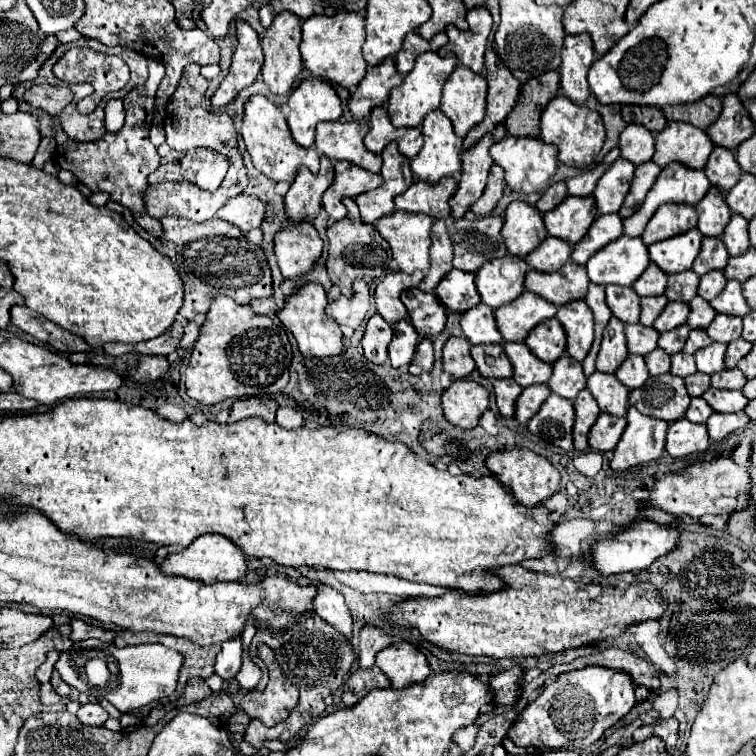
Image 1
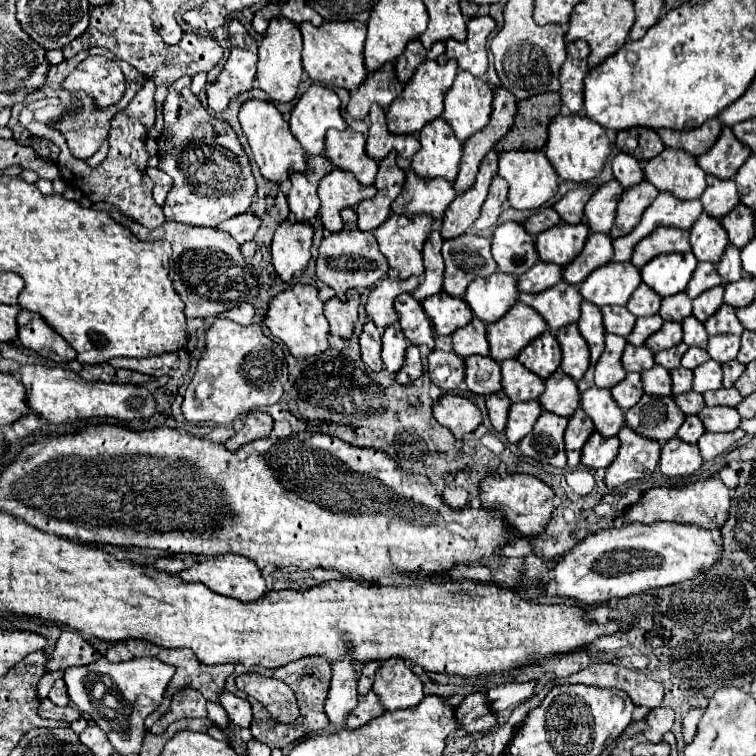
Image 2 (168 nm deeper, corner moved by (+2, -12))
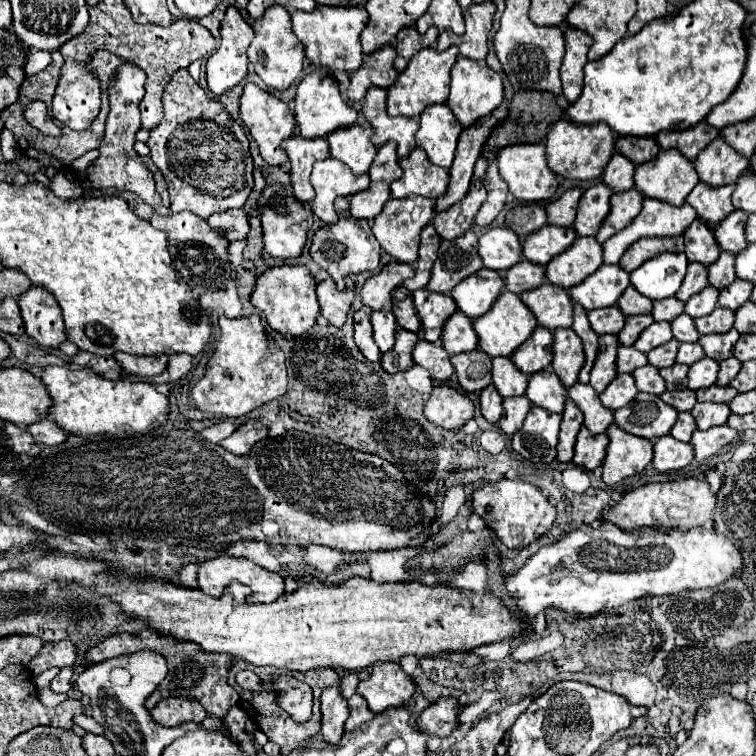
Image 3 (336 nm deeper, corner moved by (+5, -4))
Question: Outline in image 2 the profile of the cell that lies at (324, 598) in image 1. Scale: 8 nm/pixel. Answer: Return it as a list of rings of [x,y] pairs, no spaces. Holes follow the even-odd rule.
[[[348,658],[342,662],[336,662],[332,668],[334,668],[334,676],[332,676],[324,710],[328,714],[330,724],[342,728],[346,722],[346,716],[350,716],[350,712],[354,712],[358,704],[356,672]]]

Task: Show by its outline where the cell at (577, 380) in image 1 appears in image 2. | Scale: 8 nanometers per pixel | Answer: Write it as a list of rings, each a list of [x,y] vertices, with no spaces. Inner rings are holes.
[[[556,370],[550,378],[544,380],[546,390],[538,398],[544,410],[558,414],[558,416],[572,416],[574,410],[580,404],[580,392],[576,388],[576,382],[566,376],[562,370]]]

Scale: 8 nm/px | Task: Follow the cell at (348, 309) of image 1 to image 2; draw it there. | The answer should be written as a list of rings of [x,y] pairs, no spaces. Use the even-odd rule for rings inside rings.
[[[336,296],[324,304],[324,314],[330,322],[330,334],[350,338],[352,328],[358,318],[358,304],[360,304],[360,300],[340,302]]]

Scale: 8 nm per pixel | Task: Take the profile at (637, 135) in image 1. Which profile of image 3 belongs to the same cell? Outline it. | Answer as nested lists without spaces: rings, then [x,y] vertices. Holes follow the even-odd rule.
[[[615,152],[611,162],[605,168],[603,182],[607,186],[611,186],[613,192],[623,192],[623,190],[629,190],[635,186],[633,172],[635,172],[635,164],[631,164],[631,160],[627,160],[625,156],[619,156],[619,152]]]

